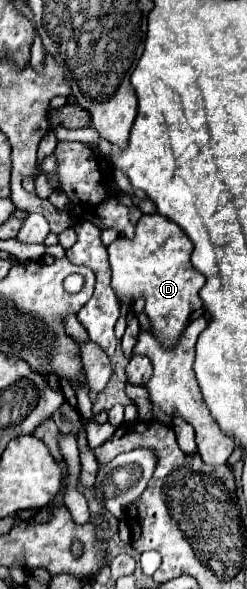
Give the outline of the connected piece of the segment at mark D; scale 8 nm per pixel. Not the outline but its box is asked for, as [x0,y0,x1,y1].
[109,214,203,348]

